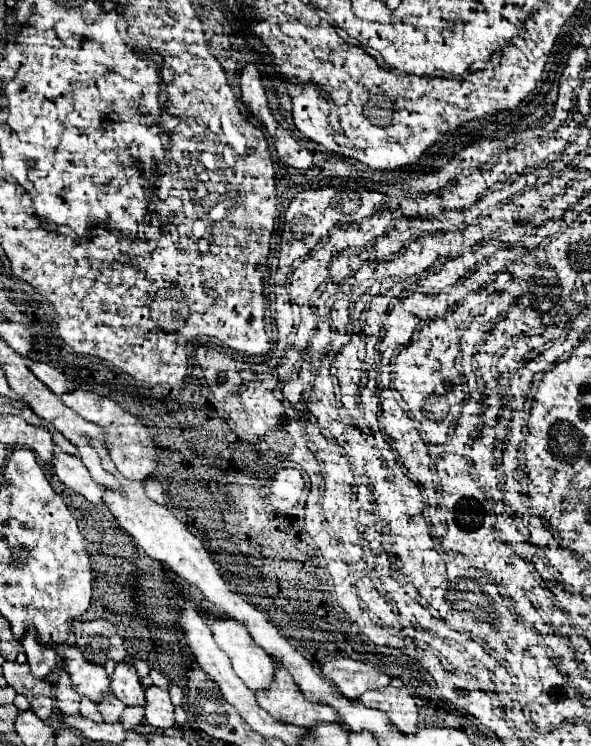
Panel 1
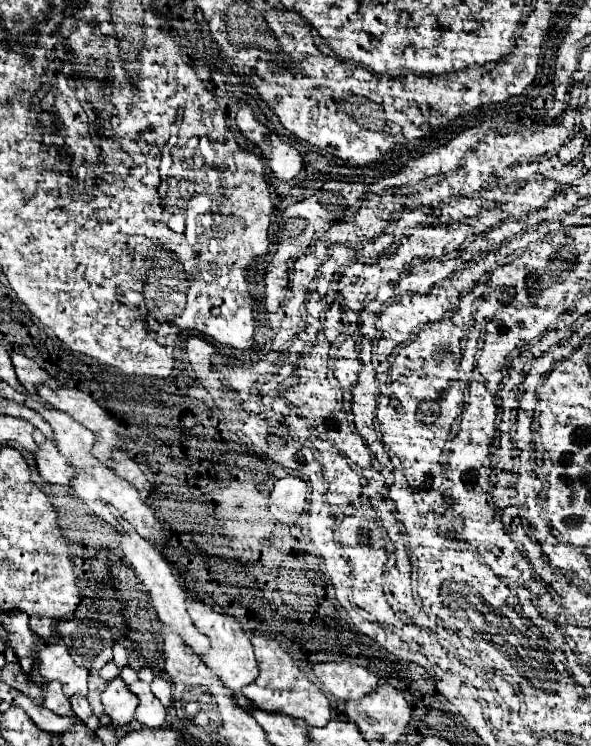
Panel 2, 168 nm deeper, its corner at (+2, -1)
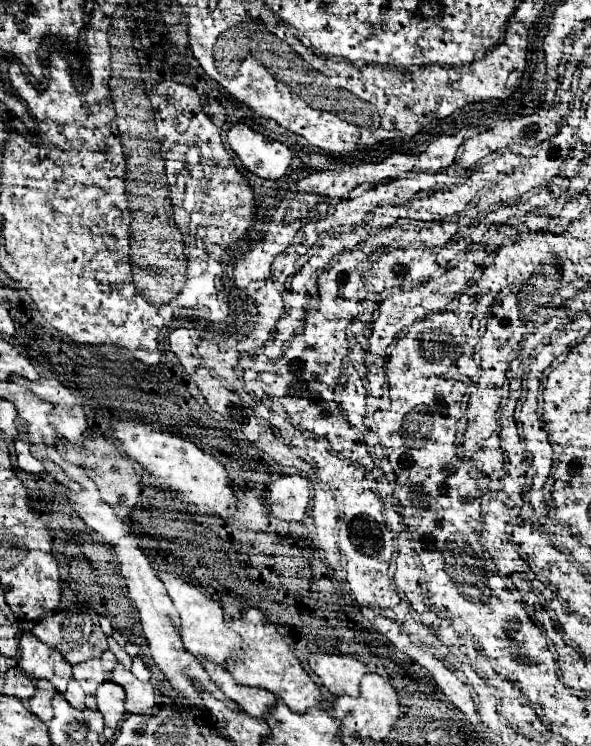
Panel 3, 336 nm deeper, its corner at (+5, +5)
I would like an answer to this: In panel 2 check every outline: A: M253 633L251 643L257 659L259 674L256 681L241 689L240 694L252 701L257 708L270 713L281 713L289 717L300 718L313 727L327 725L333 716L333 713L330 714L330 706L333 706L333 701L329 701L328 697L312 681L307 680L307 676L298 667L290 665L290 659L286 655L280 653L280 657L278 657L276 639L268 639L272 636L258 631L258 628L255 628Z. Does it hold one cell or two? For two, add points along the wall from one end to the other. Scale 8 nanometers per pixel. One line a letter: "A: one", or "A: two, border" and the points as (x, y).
A: one

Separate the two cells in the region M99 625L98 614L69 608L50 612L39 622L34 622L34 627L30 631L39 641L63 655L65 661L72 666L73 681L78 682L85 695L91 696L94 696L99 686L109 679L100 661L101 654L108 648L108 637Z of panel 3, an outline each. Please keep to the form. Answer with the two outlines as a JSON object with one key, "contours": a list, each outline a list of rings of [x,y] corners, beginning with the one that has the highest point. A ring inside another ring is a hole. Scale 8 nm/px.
{"contours":[[[[69,608],[50,612],[39,622],[34,622],[34,627],[30,632],[48,647],[59,651],[65,661],[72,666],[88,659],[100,658],[101,654],[108,648],[108,637],[99,625],[98,614]]],[[[100,658],[88,659],[81,663],[72,665],[73,681],[78,682],[84,694],[95,695],[99,686],[108,681],[109,676],[103,671]]]]}

